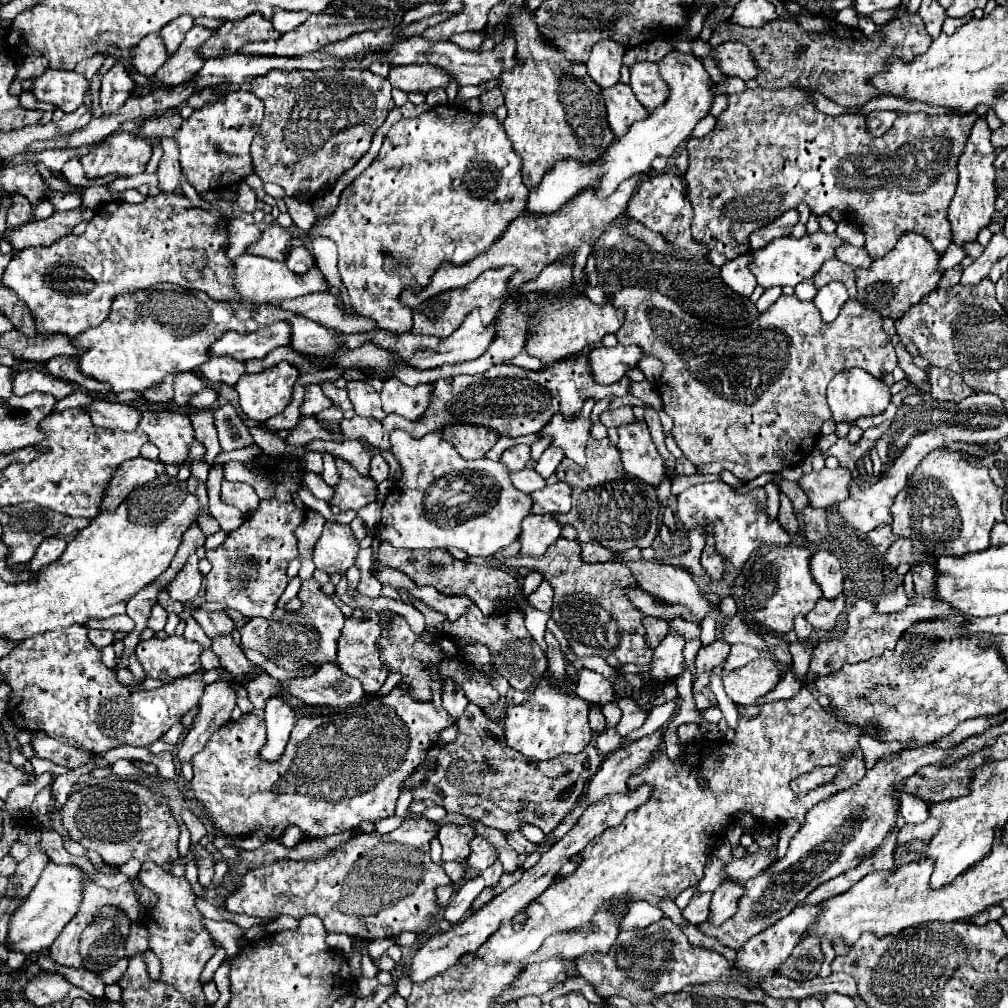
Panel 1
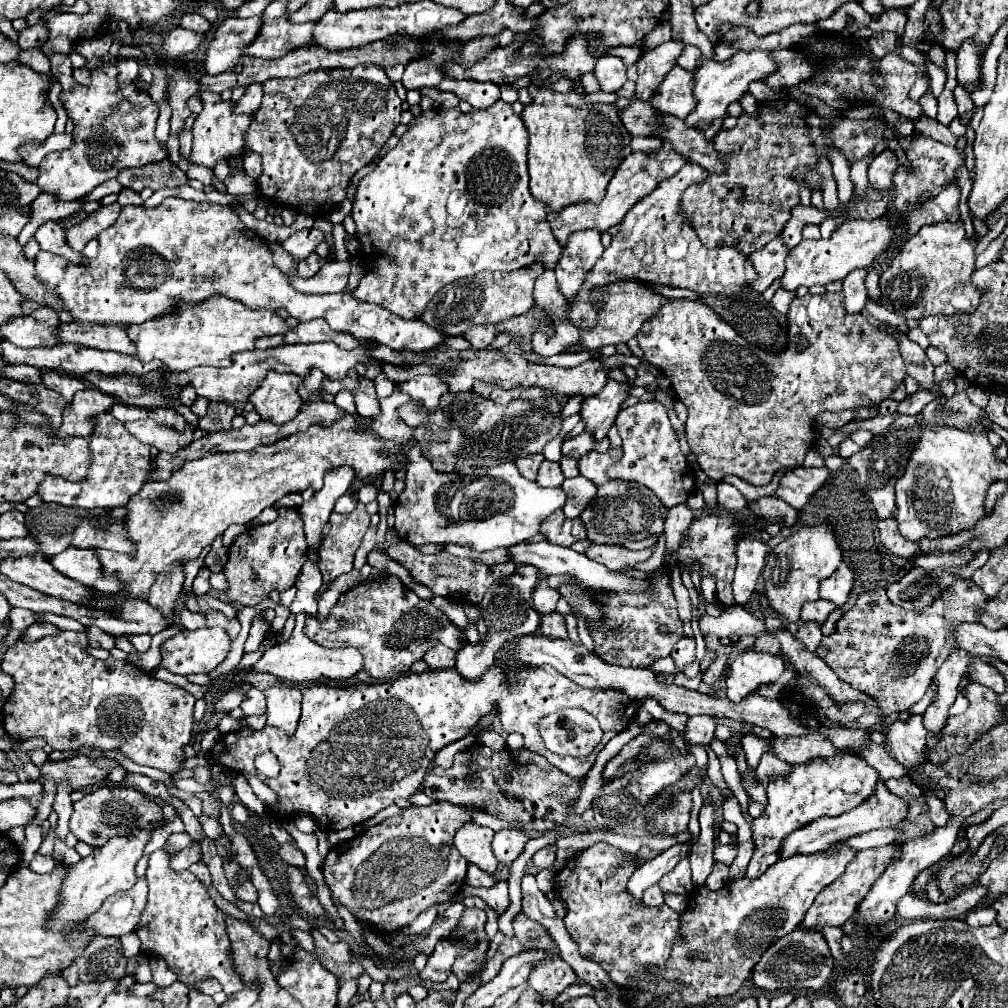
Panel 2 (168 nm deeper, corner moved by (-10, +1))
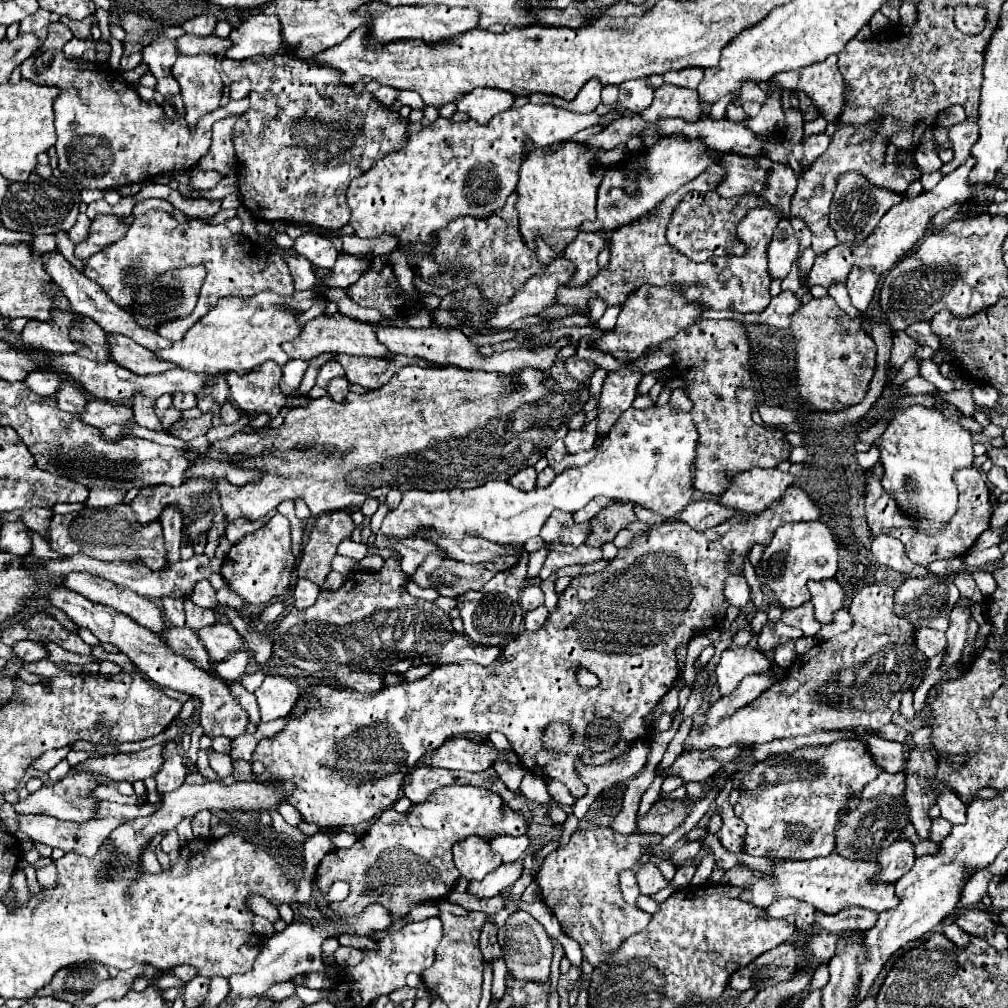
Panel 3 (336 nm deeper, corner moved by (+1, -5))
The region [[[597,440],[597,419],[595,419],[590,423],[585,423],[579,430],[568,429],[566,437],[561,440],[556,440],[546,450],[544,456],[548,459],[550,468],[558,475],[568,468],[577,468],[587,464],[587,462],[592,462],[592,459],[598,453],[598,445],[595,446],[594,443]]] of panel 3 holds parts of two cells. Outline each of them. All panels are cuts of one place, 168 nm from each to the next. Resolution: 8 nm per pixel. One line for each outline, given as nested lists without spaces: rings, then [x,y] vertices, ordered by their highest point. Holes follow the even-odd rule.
[[[597,419],[585,423],[579,430],[568,429],[563,438],[565,448],[570,454],[590,450],[597,440]]]
[[[561,439],[556,440],[556,442],[546,450],[544,456],[548,459],[550,468],[558,475],[568,468],[577,468],[587,464],[587,462],[592,462],[592,459],[596,457],[597,453],[598,445],[587,451],[570,454],[565,448],[563,439]]]

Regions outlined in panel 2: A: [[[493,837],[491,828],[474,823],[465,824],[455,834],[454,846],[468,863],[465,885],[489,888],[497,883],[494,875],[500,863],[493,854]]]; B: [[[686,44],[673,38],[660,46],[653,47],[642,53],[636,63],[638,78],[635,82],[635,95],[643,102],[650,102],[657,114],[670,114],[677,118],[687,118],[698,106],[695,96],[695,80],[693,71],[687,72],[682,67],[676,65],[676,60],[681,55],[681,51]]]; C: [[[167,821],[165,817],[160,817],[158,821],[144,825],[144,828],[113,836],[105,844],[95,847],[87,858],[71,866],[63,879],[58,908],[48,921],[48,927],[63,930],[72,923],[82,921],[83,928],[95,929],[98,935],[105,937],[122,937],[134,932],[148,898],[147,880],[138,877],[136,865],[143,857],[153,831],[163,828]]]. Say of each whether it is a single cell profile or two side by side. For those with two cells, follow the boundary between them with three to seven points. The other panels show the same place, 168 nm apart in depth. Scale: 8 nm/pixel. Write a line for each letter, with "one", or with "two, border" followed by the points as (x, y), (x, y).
A: two, border (468, 864), (474, 863), (493, 876)
B: two, border (675, 64), (663, 76), (650, 101)
C: two, border (138, 877), (126, 889), (110, 895), (84, 922)

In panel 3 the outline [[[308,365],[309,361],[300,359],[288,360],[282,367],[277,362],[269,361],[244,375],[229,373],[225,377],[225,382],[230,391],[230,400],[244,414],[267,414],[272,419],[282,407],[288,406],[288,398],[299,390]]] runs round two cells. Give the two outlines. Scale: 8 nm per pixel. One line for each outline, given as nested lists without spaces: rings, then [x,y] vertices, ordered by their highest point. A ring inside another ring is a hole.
[[[291,359],[282,366],[282,379],[280,379],[280,390],[287,398],[294,396],[299,390],[303,376],[308,369],[309,361]]]
[[[264,362],[247,374],[229,373],[225,377],[229,397],[239,411],[248,415],[267,414],[274,418],[288,398],[280,390],[282,368],[277,362]]]

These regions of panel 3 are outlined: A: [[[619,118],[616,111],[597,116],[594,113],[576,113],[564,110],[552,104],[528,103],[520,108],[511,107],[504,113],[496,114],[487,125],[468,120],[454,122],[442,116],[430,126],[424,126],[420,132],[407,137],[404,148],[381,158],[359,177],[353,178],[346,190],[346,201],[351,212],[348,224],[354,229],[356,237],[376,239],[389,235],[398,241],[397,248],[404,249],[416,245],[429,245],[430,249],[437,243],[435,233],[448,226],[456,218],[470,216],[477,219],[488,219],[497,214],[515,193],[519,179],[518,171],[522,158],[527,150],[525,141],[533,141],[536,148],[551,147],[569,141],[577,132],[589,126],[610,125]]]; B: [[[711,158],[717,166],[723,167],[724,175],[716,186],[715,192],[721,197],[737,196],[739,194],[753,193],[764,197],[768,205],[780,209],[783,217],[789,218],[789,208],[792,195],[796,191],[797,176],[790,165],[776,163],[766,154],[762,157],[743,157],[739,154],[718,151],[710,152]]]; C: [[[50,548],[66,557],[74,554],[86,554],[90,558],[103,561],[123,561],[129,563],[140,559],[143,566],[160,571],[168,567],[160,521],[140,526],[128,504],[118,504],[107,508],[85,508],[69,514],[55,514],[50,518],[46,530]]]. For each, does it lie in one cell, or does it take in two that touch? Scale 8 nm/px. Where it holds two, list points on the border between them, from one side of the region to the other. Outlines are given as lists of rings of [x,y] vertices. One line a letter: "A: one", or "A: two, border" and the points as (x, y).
A: one
B: one
C: one

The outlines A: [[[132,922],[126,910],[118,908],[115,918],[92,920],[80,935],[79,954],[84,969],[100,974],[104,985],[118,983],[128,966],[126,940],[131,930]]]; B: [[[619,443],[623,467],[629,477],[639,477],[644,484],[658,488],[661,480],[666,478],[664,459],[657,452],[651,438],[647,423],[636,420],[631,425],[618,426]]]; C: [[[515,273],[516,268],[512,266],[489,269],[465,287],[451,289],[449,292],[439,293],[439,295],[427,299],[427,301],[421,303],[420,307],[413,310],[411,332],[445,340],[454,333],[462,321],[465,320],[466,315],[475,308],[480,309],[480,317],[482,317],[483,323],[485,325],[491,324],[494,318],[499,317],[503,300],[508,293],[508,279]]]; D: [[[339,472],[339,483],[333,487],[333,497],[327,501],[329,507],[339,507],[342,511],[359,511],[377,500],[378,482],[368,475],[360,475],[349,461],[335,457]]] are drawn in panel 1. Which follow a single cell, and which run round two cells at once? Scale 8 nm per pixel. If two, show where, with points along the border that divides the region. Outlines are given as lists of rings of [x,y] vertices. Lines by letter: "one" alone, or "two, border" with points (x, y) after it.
A: two, border (126, 956), (123, 956), (100, 974)
B: one
C: one
D: one

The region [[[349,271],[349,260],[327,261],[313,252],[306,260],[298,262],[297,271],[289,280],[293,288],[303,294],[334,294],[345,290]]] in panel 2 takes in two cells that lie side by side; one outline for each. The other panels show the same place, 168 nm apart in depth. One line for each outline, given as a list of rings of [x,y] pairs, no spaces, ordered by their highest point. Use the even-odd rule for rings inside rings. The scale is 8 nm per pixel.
[[[313,252],[306,260],[298,262],[296,274],[298,274],[300,278],[311,278],[319,272],[320,268],[323,267],[326,262],[328,262],[326,258],[321,258],[316,252]]]
[[[332,260],[320,268],[311,278],[300,278],[294,273],[289,276],[291,285],[298,292],[309,295],[334,294],[343,292],[350,274],[349,260]]]

